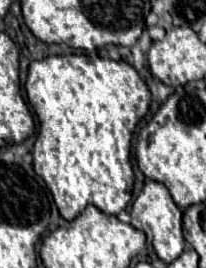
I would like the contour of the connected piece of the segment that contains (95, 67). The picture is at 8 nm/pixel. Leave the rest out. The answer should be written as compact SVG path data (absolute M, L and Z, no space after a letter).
M105 47L90 53L47 56L31 62L25 82L27 98L39 116L39 136L33 146L33 168L45 180L65 220L73 220L85 206L93 204L105 214L119 214L133 196L133 170L129 162L131 132L147 114L151 94L137 70L123 59L113 60L101 55Z

